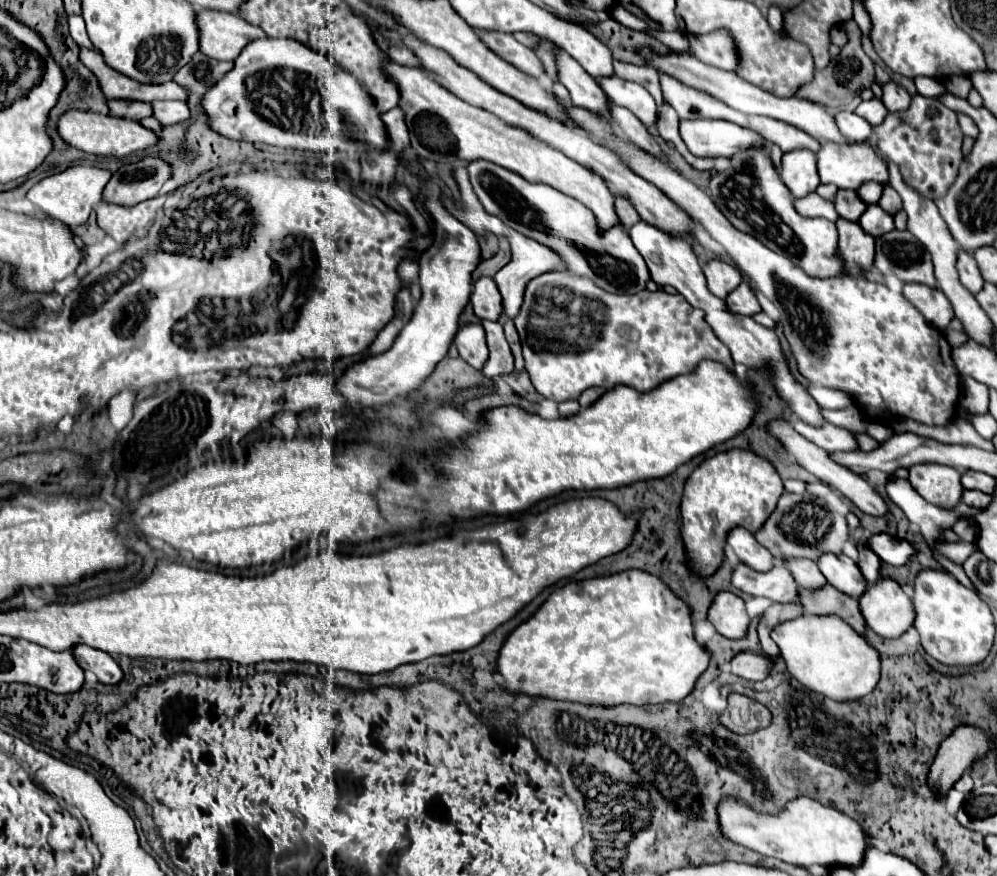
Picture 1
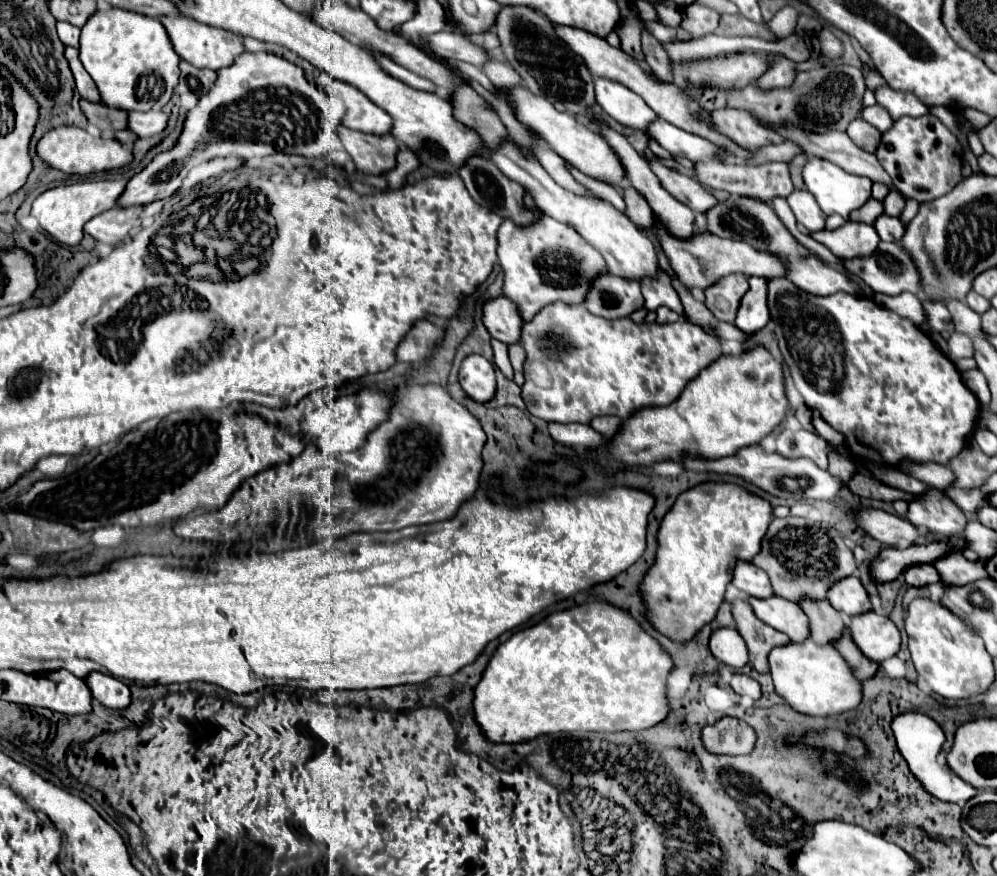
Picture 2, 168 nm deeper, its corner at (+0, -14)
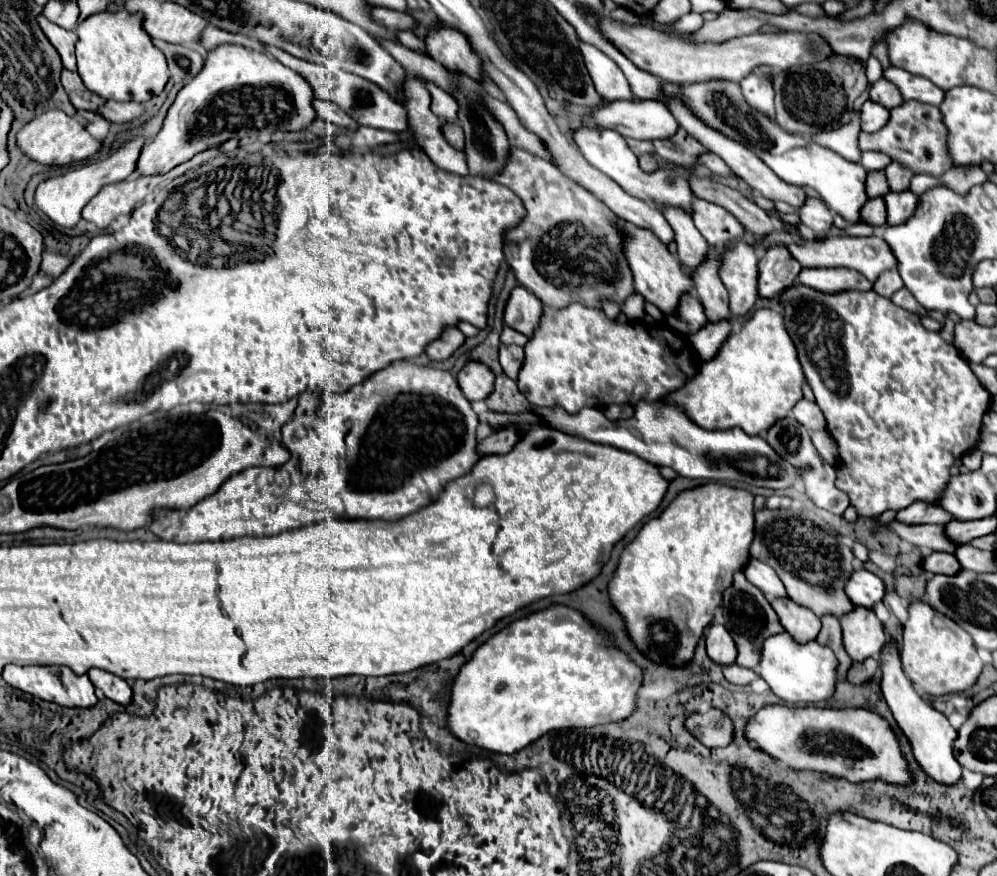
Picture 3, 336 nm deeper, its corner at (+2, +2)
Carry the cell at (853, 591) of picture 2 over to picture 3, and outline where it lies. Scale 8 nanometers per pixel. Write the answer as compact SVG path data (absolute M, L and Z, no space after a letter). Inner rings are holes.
M865 568L855 570L845 588L847 588L847 596L851 598L851 602L863 608L873 608L885 596L883 580Z

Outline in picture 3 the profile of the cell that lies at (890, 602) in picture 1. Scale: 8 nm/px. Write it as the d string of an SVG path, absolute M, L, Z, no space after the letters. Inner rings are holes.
M855 606L853 612L843 616L839 622L843 632L843 648L853 662L863 662L883 650L887 634L883 632L885 628L873 610Z

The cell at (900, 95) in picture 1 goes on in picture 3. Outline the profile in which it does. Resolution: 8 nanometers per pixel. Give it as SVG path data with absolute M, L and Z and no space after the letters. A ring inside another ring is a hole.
M887 68L883 72L883 78L887 78L889 82L893 82L901 94L903 94L903 100L921 100L921 102L929 102L929 104L935 104L939 106L945 98L945 92L935 86L931 80L923 78L923 76L915 76L903 68Z

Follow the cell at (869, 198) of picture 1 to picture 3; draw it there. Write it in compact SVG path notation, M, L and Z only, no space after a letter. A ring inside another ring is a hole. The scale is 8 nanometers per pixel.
M863 152L863 158L861 158L861 166L867 170L883 170L887 168L889 162L891 158L881 152Z

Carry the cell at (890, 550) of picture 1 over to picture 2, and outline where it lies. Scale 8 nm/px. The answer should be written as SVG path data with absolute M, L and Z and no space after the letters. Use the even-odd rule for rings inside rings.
M915 564L903 572L903 578L909 586L927 586L931 582L937 582L939 574L931 564Z

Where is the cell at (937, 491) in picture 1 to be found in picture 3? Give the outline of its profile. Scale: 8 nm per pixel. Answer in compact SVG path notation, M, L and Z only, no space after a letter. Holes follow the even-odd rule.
M917 502L907 506L903 512L897 512L895 520L903 520L905 524L947 524L951 514L943 512L941 506Z

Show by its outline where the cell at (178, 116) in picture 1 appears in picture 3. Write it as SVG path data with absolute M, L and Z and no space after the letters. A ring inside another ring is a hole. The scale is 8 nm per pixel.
M109 100L97 108L97 114L111 124L131 122L133 118L141 116L141 112L143 112L143 104L135 104L135 102L113 102L113 100Z

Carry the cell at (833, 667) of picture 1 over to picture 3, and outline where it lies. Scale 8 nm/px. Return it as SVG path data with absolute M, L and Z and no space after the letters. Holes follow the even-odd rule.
M783 632L765 640L759 660L759 676L769 684L771 692L783 702L815 704L831 698L835 692L837 658L827 646L821 646L815 640L807 644L797 644L787 632Z

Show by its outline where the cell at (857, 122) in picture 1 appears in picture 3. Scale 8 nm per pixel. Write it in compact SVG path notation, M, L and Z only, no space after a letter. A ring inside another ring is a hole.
M867 100L861 108L861 128L863 132L877 132L879 128L883 128L883 124L887 124L889 118L889 110L875 104L873 100Z

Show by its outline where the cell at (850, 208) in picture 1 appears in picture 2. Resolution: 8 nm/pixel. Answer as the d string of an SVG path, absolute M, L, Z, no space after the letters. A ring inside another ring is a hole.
M869 198L861 208L857 208L857 212L851 212L849 220L859 222L859 224L873 224L873 220L881 214L883 214L883 204L879 200Z

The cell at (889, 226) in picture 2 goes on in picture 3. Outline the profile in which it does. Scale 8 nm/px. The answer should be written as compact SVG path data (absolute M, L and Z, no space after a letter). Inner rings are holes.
M903 190L903 192L889 192L885 196L885 202L887 202L887 224L893 226L903 224L913 216L919 198L911 190Z

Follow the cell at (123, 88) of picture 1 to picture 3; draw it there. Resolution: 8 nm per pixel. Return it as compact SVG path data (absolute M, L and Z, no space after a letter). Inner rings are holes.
M41 14L37 20L39 20L39 26L43 28L47 40L49 40L49 42L55 46L55 50L59 52L63 66L65 66L67 70L75 70L77 66L75 66L75 50L73 50L73 46L75 46L77 36L75 36L71 30L63 30L61 26L53 24L53 22L47 20L43 14Z

